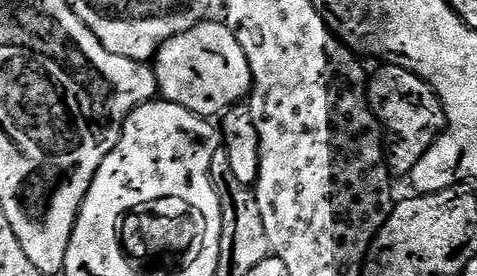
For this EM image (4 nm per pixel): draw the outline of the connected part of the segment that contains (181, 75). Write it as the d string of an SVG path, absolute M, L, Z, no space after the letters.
M226 22L198 23L180 35L165 41L153 60L159 95L168 103L176 103L195 115L219 117L229 108L242 104L251 94L251 70L245 49L237 45L237 37Z

